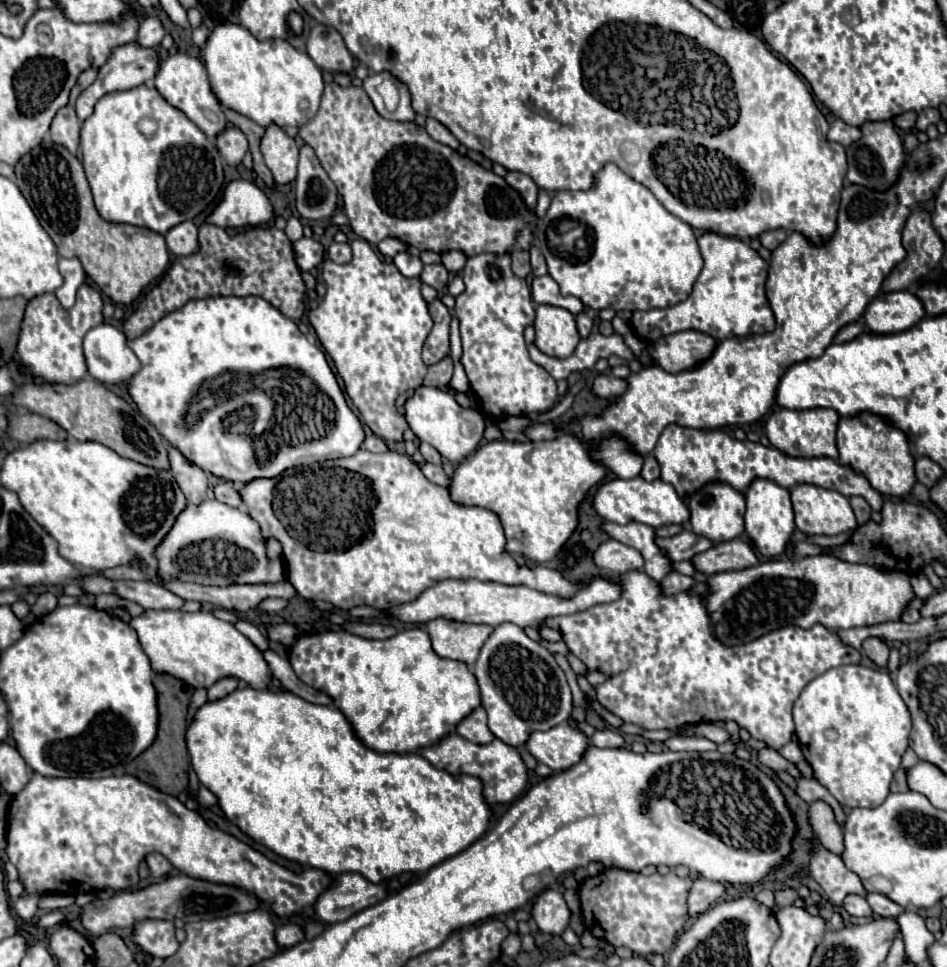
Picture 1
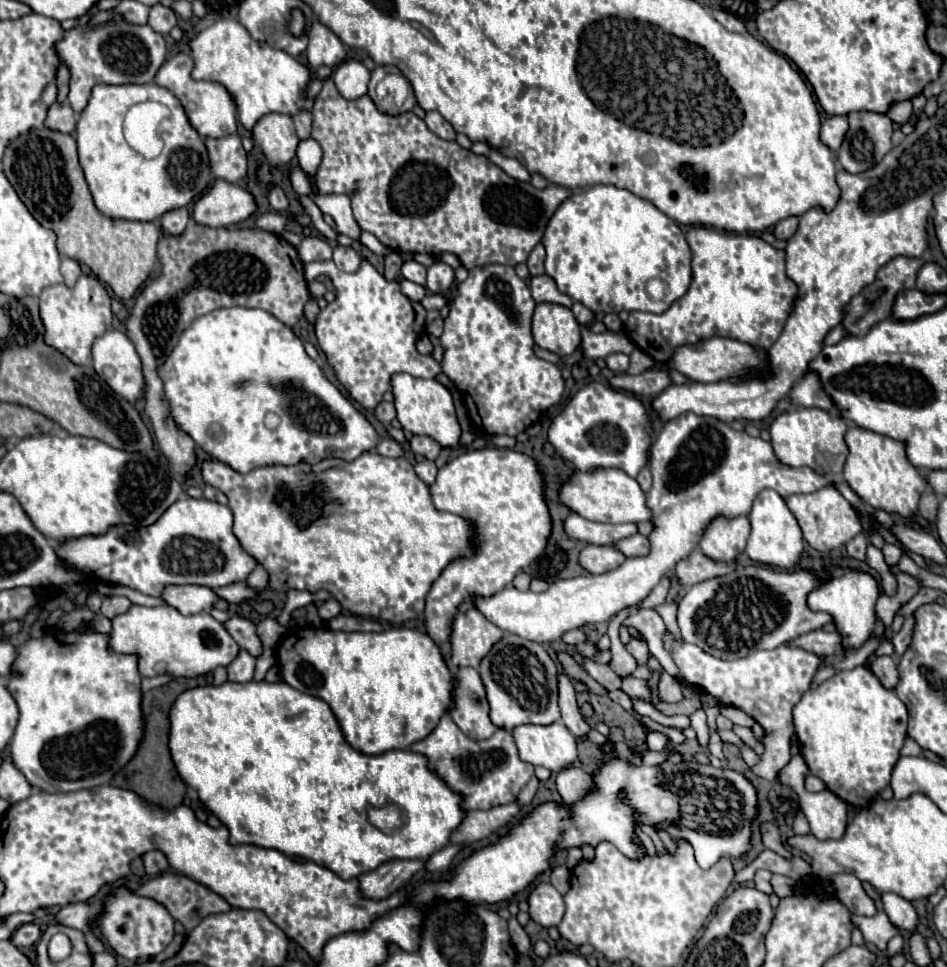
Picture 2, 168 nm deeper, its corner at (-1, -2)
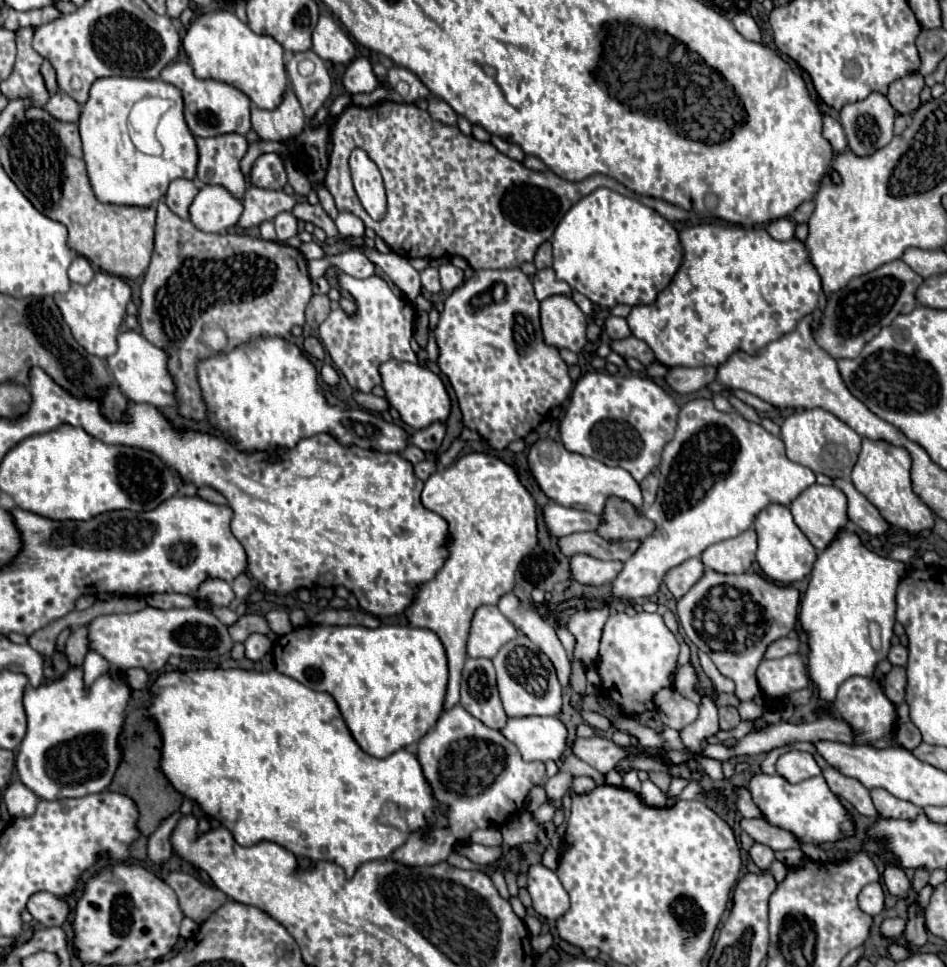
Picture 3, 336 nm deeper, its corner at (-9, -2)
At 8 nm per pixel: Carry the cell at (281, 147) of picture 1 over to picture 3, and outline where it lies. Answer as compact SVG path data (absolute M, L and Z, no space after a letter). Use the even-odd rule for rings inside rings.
M287 91L283 105L273 111L251 109L251 123L255 133L265 141L287 143L305 129L305 115L293 91Z

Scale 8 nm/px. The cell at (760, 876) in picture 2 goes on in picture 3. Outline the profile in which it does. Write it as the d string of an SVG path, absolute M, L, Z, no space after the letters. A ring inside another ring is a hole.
M755 843L751 849L749 849L749 855L753 859L753 863L759 867L759 869L769 869L771 863L773 863L773 849L767 847L767 845L761 845L761 843Z

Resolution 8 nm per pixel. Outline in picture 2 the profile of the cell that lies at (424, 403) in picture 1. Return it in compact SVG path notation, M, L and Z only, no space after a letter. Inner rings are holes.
M395 373L391 377L391 391L393 391L395 409L397 409L397 419L405 431L413 435L429 435L441 447L459 445L461 427L457 423L455 405L453 405L453 399L447 387L443 387L435 379L417 379L407 373Z

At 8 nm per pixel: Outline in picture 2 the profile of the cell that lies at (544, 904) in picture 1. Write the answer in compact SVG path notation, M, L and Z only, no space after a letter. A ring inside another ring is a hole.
M539 883L529 893L529 915L543 927L557 927L565 915L561 893L551 883Z

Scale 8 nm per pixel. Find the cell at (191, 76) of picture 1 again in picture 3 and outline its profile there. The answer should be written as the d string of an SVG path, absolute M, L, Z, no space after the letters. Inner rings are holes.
M183 61L169 63L167 69L163 69L161 79L181 89L185 99L185 119L195 137L215 137L223 133L245 135L251 129L251 121L249 121L251 101L237 87L223 81L215 81L215 79L197 79L193 75L193 67Z

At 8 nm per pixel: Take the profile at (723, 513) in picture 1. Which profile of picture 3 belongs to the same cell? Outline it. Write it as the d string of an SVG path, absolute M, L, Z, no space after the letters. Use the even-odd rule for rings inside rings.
M755 529L743 531L739 537L709 545L701 559L705 567L719 573L745 573L755 561L757 533Z

